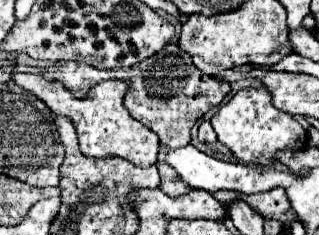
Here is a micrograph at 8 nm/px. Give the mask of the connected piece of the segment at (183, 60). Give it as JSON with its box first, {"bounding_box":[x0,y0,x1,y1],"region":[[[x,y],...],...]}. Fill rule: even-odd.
{"bounding_box":[44,43,230,147],"region":[[[174,43],[170,49],[162,49],[160,53],[128,69],[96,69],[96,67],[88,67],[86,63],[64,61],[44,69],[44,75],[50,79],[60,79],[68,89],[72,89],[74,95],[80,95],[80,97],[84,97],[92,85],[104,79],[126,81],[128,91],[124,97],[124,105],[128,107],[130,115],[140,123],[144,123],[148,129],[152,129],[160,137],[160,143],[168,147],[188,145],[192,125],[206,111],[218,107],[224,101],[224,97],[230,93],[228,83],[218,81],[210,75],[204,75],[200,69],[194,67],[192,57],[180,51],[180,47]]]}

